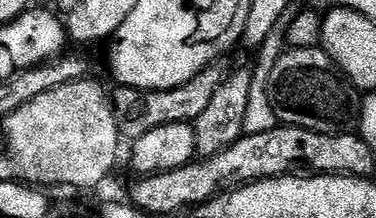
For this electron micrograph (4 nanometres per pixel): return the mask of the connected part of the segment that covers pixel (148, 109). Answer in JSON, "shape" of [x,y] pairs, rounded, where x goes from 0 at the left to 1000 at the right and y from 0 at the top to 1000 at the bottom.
{"shape":[[[614,261],[572,266],[548,312],[537,312],[495,385],[449,413],[359,413],[343,394],[311,390],[303,413],[303,500],[309,550],[319,564],[319,606],[332,638],[359,642],[388,624],[399,587],[420,587],[420,569],[457,569],[473,560],[519,564],[537,514],[559,477],[569,422],[606,362],[622,317]]]}

